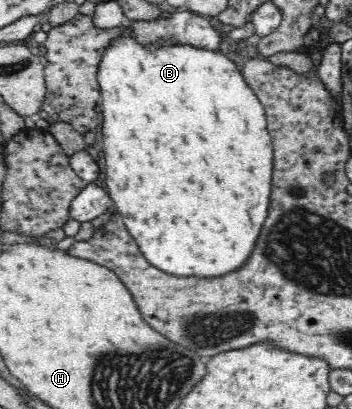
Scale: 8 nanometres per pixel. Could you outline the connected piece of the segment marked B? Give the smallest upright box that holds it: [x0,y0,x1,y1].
[96,27,273,278]

